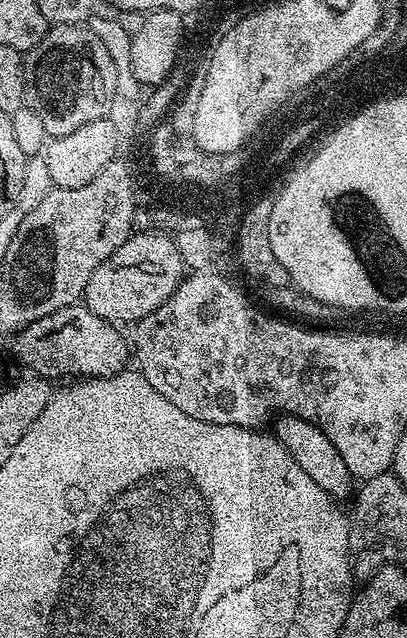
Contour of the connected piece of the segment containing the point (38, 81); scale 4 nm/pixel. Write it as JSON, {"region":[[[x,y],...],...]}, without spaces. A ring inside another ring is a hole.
{"region":[[[54,25],[48,27],[45,38],[26,53],[23,62],[26,107],[41,117],[48,137],[73,134],[80,126],[110,117],[115,108],[117,70],[109,50],[91,32],[90,27]]]}

